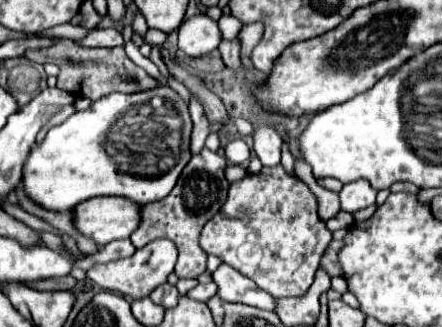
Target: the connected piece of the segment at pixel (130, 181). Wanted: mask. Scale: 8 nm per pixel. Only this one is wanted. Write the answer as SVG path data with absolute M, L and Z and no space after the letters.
M168 86L134 94L108 94L88 110L72 114L64 124L52 128L44 142L34 146L24 164L24 192L40 206L66 212L94 196L126 196L138 204L166 198L174 188L182 168L190 162L192 120L188 104Z

